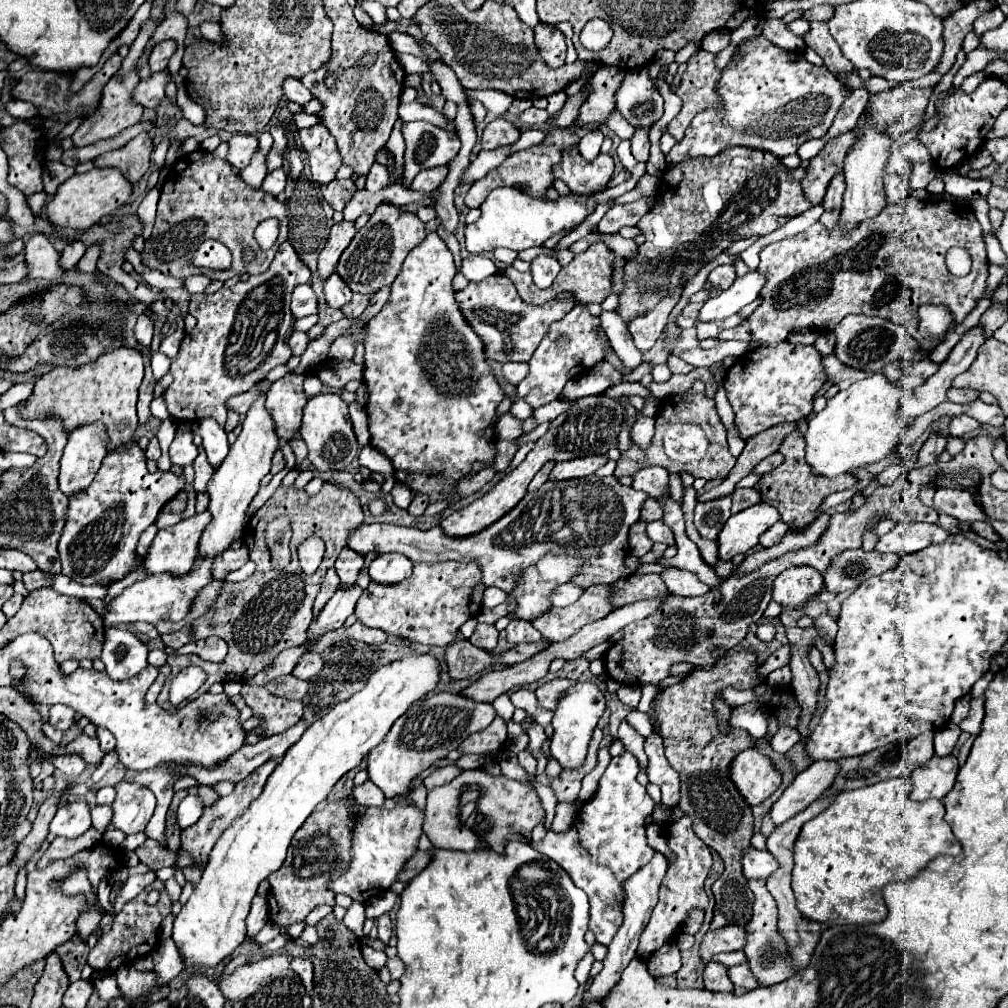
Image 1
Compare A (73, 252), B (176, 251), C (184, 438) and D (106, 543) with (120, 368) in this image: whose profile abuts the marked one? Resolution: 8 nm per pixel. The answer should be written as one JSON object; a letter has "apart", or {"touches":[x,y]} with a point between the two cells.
{"A":"apart","B":"apart","C":"apart","D":{"touches":[120,444]}}

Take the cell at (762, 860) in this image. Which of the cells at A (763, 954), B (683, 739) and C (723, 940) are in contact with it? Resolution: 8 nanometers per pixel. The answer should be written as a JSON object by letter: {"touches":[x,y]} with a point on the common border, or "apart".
{"A":{"touches":[757,879]},"B":{"touches":[742,864]},"C":"apart"}

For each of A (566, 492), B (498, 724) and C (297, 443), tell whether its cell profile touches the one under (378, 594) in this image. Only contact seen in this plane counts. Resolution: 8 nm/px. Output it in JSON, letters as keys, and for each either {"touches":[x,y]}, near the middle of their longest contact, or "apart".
{"A":{"touches":[458,561]},"B":"apart","C":"apart"}

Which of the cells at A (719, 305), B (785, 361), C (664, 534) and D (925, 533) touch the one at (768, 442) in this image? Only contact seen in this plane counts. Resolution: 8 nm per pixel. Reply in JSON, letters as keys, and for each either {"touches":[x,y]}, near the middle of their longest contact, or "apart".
{"A":"apart","B":{"touches":[770,428]},"C":"apart","D":"apart"}

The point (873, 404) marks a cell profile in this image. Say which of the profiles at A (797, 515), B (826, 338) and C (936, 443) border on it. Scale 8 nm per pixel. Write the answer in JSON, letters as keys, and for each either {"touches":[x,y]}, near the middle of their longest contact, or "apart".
{"A":{"touches":[813,469]},"B":"apart","C":"apart"}

